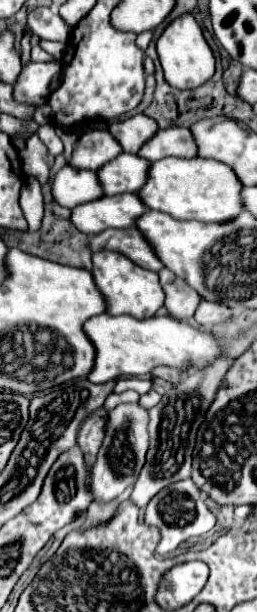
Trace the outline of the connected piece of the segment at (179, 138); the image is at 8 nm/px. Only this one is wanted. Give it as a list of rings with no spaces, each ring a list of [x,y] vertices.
[[[166,128],[154,134],[154,138],[150,138],[150,142],[146,142],[138,154],[150,162],[162,160],[166,156],[194,158],[198,156],[198,146],[192,138],[190,128]]]

